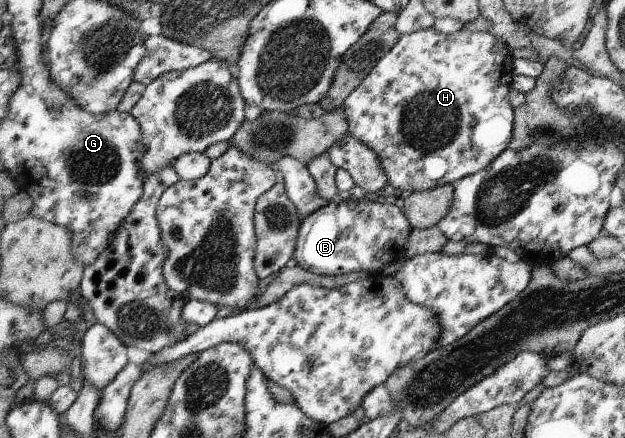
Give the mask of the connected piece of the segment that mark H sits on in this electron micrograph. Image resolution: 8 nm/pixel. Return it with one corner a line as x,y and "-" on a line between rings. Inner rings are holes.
435,27
418,32
405,34
391,52
378,62
375,68
365,77
343,105
345,117
348,120
348,133
360,142
369,146
380,158
380,164
388,176
388,183
393,185
397,194
409,195
413,192
425,192
440,188
447,184
459,183
464,177
472,176
488,167
500,153
507,149
515,131
515,108
510,104
509,92
514,80
514,59
508,44
491,32
467,31
462,28
452,34
444,34

